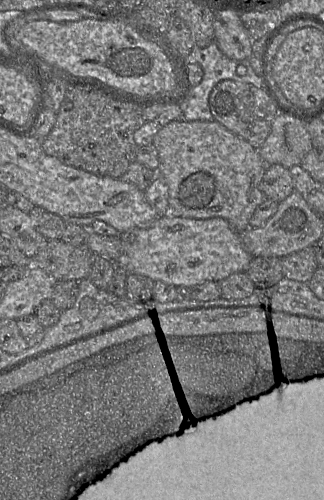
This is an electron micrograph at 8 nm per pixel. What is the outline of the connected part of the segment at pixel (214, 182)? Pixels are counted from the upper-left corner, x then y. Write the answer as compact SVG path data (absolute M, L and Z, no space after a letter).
M172 121L161 127L152 144L158 152L158 177L168 186L169 214L192 219L220 217L237 232L249 228L249 220L258 205L267 200L260 190L266 164L257 149L217 121Z

